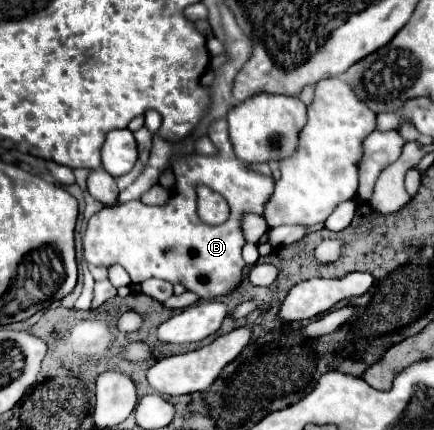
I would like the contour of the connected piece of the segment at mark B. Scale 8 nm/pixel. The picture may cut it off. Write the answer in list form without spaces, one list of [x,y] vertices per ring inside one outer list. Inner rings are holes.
[[[225,119],[211,123],[209,139],[219,149],[219,155],[187,155],[173,159],[177,185],[167,205],[151,207],[143,203],[123,203],[91,215],[83,235],[85,261],[89,265],[121,265],[131,275],[133,283],[143,283],[151,277],[181,283],[201,299],[221,297],[239,287],[245,267],[241,257],[241,247],[245,245],[241,219],[245,213],[263,215],[265,203],[273,195],[273,179],[249,171],[247,165],[235,159]],[[197,185],[207,185],[227,199],[231,215],[225,223],[207,225],[199,219],[195,201]]]

